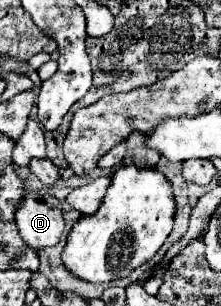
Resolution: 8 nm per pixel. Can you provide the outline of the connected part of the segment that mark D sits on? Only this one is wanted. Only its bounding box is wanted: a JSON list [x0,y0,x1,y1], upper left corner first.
[16,193,64,251]

